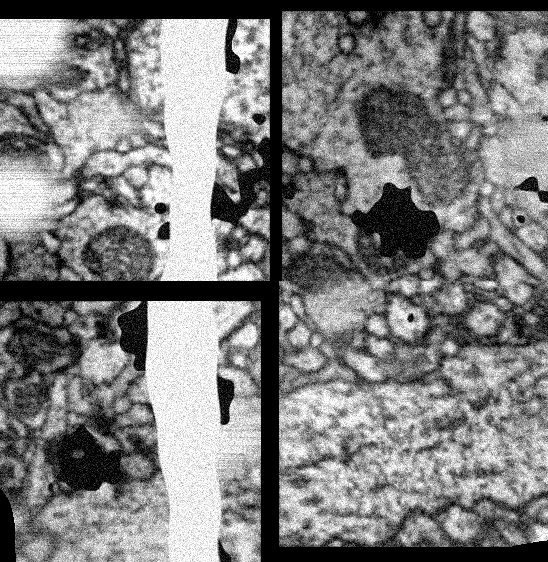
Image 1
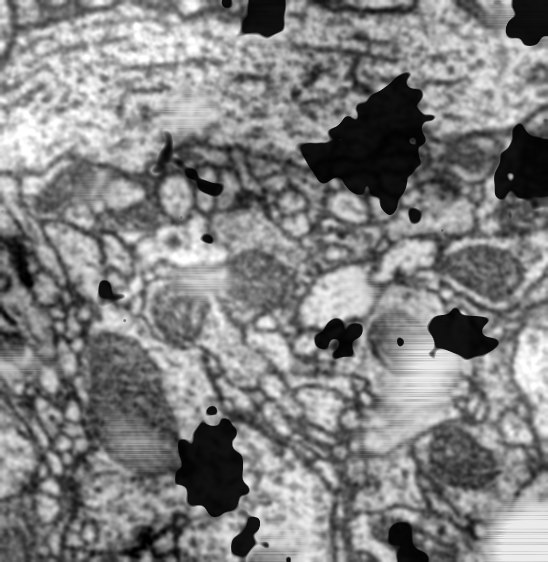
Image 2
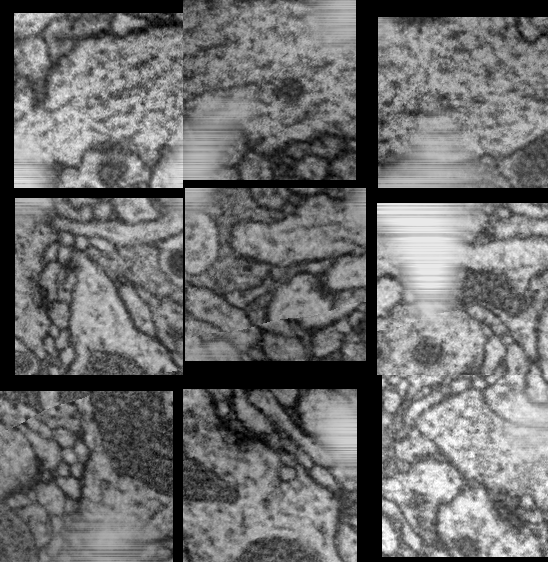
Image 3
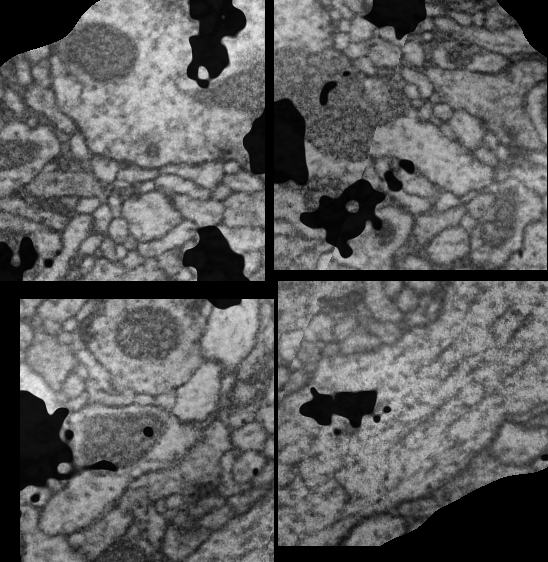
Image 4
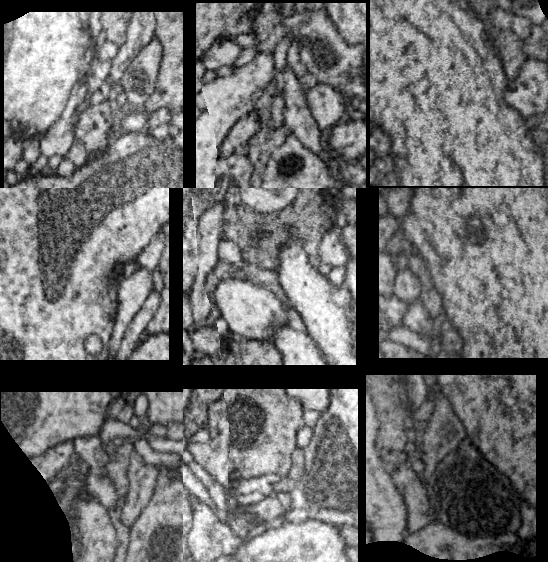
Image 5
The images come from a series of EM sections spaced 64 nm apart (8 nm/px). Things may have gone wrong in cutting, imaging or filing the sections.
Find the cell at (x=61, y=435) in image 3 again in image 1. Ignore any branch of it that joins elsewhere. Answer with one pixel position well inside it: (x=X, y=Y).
(x=458, y=112)

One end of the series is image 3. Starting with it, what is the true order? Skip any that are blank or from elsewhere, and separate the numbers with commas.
3, 5, 4, 2, 1

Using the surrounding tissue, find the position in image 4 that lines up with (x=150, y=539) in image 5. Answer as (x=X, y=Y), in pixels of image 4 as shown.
(x=6, y=234)

